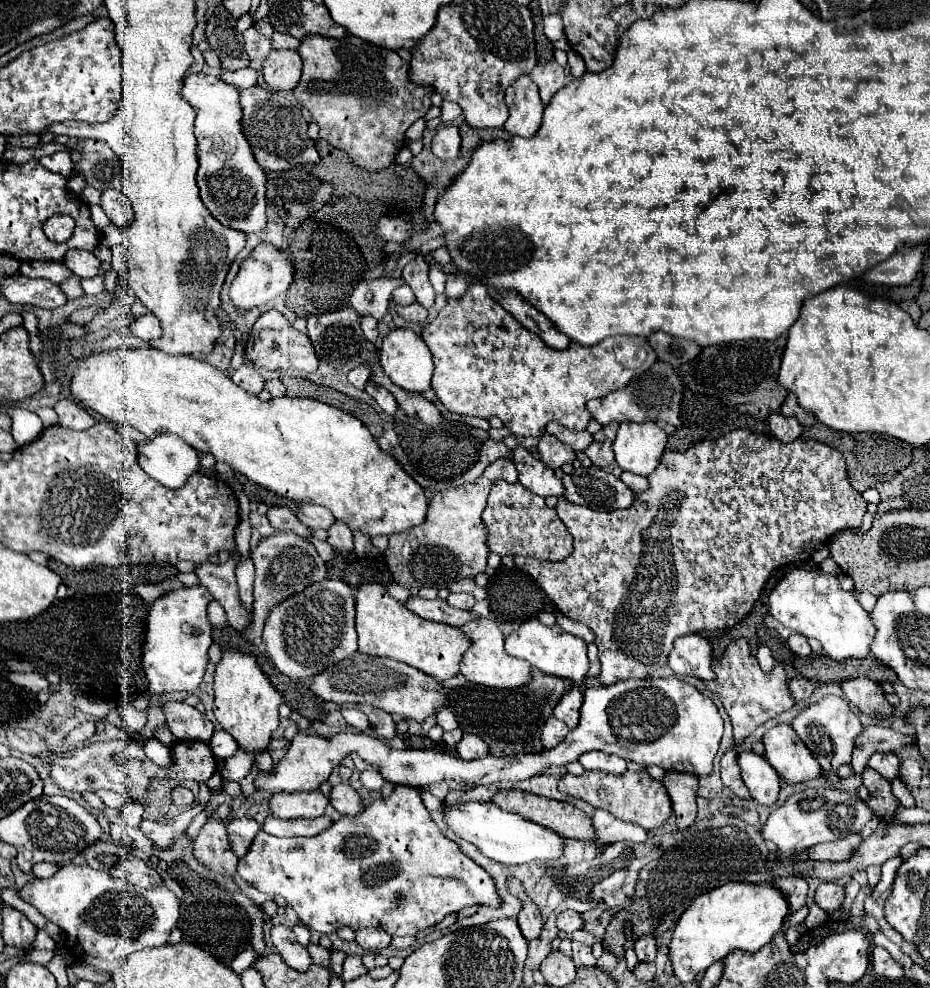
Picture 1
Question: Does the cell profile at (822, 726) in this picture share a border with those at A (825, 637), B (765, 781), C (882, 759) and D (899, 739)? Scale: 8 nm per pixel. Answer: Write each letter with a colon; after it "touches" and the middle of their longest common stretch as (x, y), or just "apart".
A: apart
B: apart
C: apart
D: touches (854, 745)

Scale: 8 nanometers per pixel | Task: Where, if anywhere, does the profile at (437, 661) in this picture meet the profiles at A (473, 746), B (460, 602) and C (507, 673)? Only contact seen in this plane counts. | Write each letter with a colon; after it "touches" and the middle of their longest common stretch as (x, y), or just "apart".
A: apart
B: apart
C: touches (467, 650)

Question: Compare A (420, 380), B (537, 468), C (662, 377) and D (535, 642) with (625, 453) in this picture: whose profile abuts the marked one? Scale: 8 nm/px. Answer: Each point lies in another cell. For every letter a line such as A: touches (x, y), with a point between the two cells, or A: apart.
A: apart
B: apart
C: touches (638, 422)
D: apart

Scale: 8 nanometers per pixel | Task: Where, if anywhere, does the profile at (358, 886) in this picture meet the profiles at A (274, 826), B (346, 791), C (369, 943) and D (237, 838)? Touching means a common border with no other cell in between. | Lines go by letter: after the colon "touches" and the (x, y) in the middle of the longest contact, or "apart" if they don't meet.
A: touches (296, 836)
B: touches (355, 816)
C: touches (376, 926)
D: touches (250, 845)

